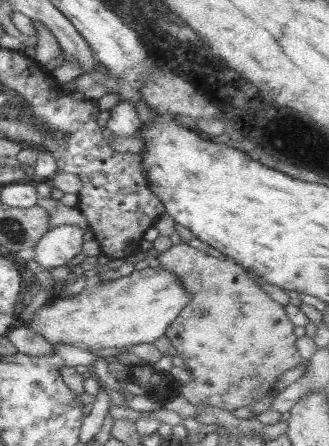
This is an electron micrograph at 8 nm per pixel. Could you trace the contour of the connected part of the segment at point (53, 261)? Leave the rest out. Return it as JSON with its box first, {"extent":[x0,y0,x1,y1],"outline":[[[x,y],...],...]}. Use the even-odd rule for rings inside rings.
{"extent":[34,225,85,269],"outline":[[[60,225],[45,232],[36,243],[34,261],[44,269],[70,267],[81,257],[85,231],[77,225]]]}

